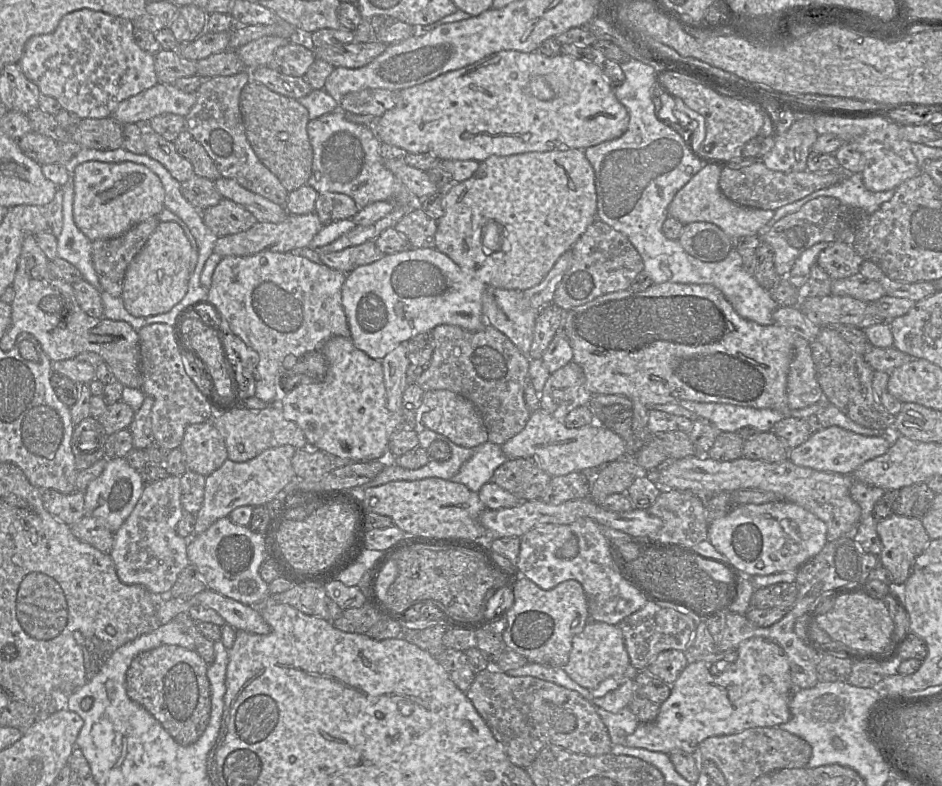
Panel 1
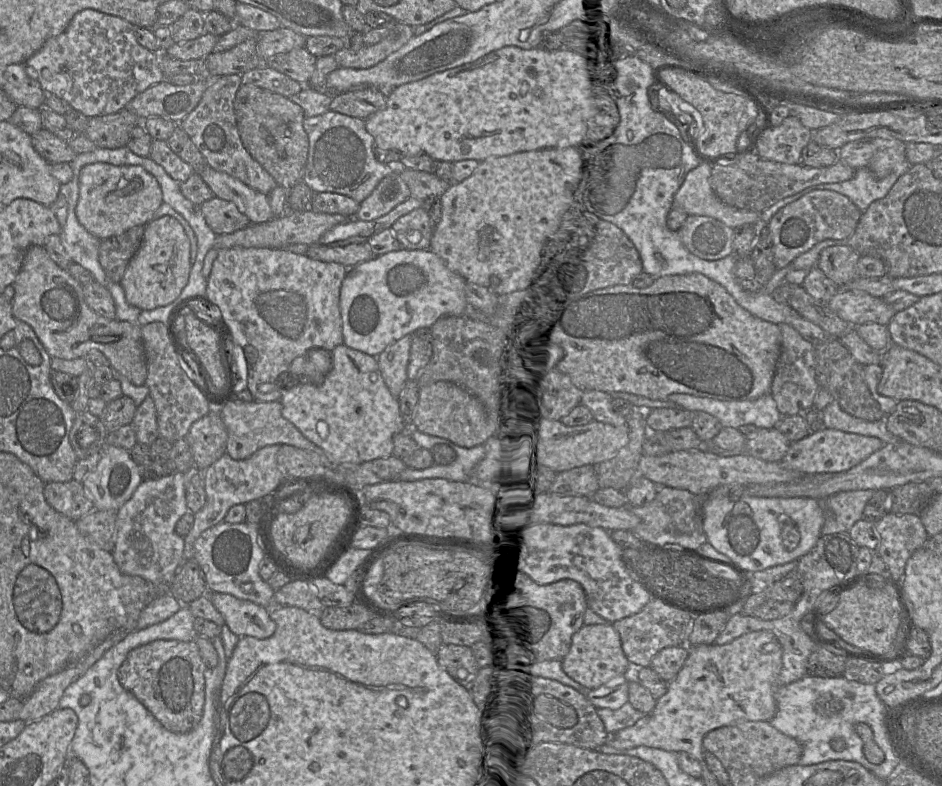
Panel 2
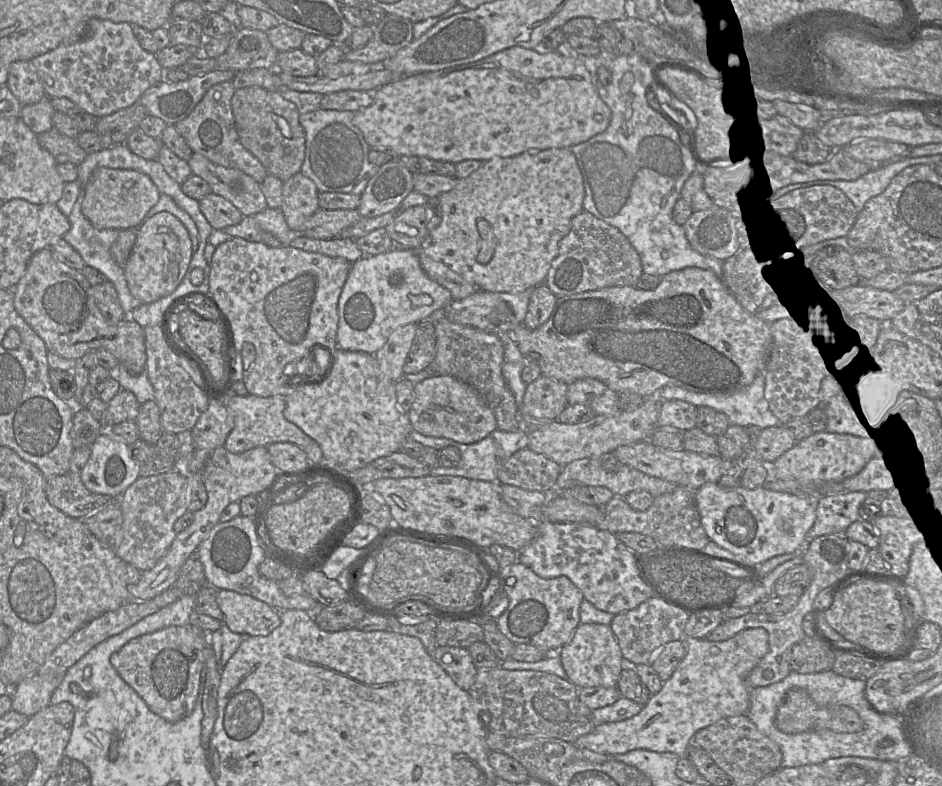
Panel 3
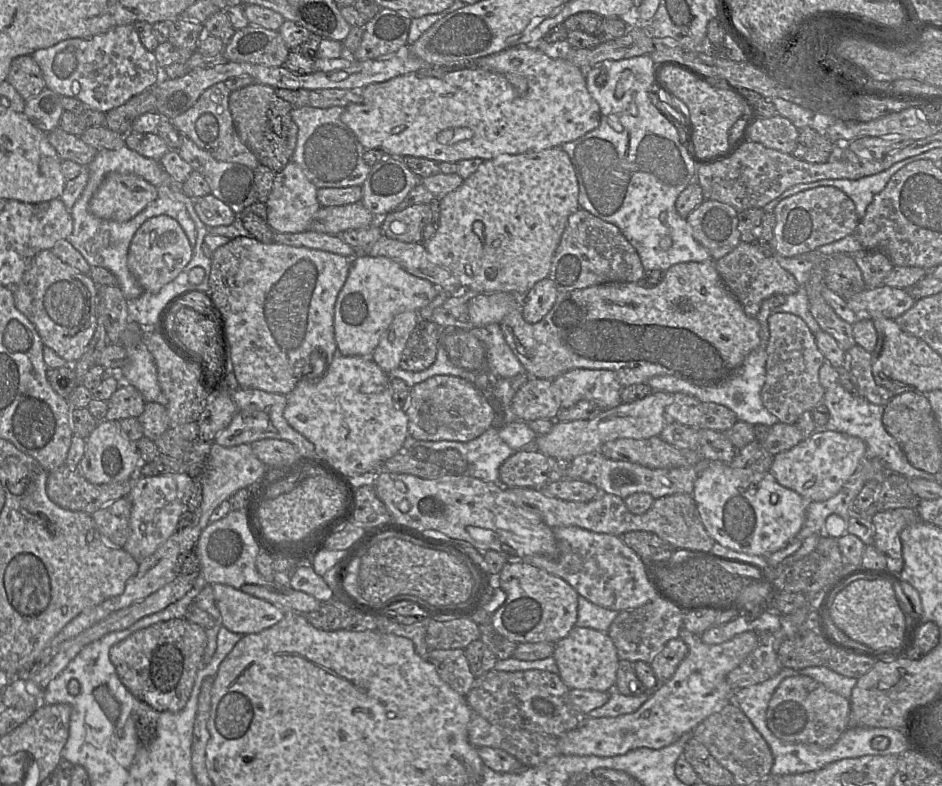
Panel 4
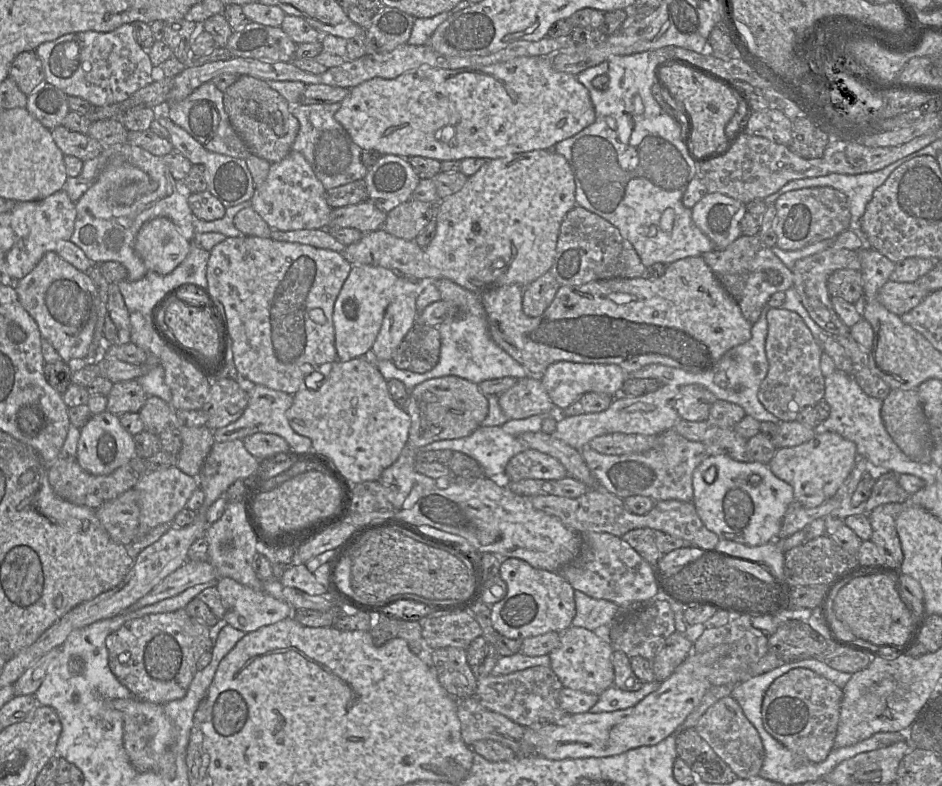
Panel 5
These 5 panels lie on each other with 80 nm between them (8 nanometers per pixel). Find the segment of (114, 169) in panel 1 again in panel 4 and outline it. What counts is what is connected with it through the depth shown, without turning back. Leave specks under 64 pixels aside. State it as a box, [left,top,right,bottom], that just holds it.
[89,172,157,222]

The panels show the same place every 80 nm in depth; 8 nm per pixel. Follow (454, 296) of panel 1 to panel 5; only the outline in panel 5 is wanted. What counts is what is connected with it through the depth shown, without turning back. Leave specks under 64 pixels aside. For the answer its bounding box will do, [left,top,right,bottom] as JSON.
[334,265,420,361]

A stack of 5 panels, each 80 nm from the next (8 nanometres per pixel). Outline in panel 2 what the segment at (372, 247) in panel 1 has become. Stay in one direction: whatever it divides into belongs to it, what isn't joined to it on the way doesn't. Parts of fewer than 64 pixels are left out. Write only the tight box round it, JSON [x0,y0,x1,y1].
[306,242,375,270]

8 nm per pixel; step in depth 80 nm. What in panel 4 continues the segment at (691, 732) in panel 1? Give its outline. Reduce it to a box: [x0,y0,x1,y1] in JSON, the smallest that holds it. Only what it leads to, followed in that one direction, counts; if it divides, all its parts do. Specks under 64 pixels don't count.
[558,627,756,757]

